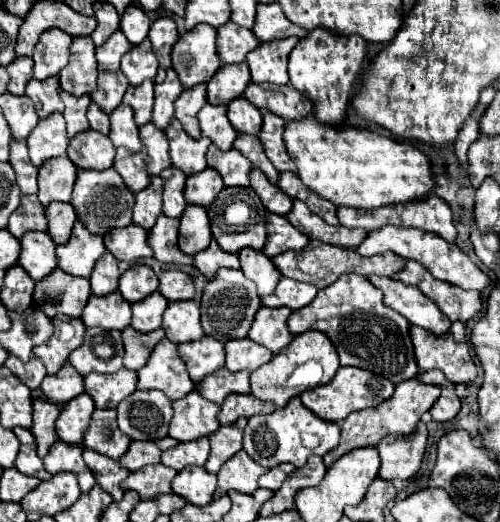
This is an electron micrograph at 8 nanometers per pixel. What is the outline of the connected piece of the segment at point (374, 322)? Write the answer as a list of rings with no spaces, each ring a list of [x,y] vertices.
[[[360,275],[338,277],[338,281],[334,281],[330,287],[318,291],[318,297],[310,305],[306,305],[306,309],[294,311],[288,319],[288,327],[292,335],[300,335],[306,331],[322,331],[336,347],[340,365],[368,369],[376,375],[390,379],[392,383],[408,381],[418,373],[418,365],[414,359],[414,347],[410,341],[410,323],[398,311],[382,303],[382,291],[376,289],[366,277],[360,277]]]

